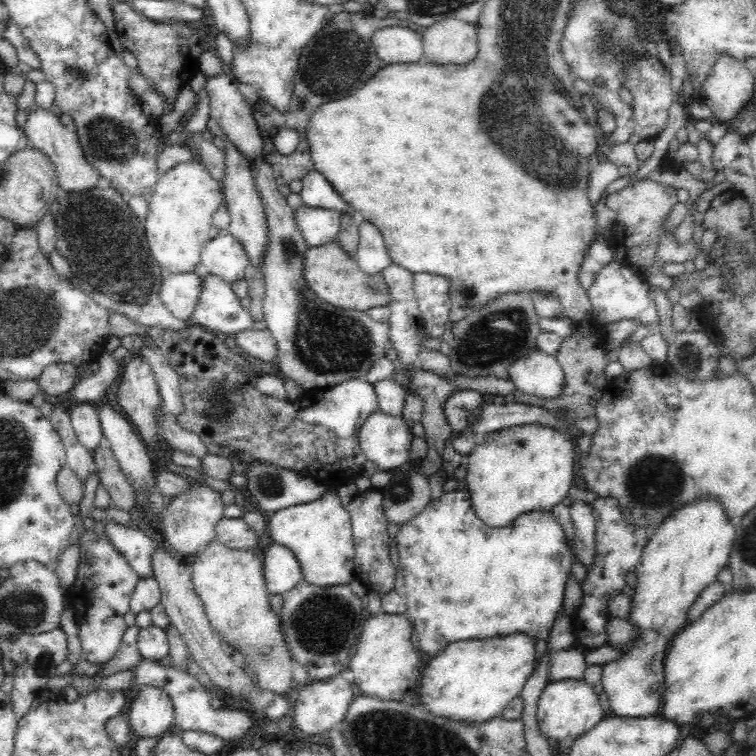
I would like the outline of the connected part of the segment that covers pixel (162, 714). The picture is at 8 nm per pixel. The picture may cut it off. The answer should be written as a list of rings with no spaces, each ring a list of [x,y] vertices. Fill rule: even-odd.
[[[142,687],[130,704],[130,731],[140,737],[160,737],[174,726],[174,703],[166,689]]]

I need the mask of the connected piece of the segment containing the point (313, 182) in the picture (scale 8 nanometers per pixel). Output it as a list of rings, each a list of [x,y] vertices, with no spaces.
[[[310,171],[301,181],[303,185],[299,195],[304,205],[337,210],[341,213],[350,212],[351,206],[338,195],[330,181],[320,172]]]

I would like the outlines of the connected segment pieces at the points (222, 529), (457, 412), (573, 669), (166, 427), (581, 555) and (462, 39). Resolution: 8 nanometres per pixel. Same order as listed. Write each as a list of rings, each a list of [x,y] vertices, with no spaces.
[[[223,517],[222,520],[218,520],[214,531],[216,531],[216,540],[228,548],[251,551],[256,550],[260,542],[256,531],[242,517]]]
[[[462,390],[454,392],[444,402],[446,419],[453,428],[455,435],[461,434],[467,426],[472,415],[484,404],[484,395],[477,391]]]
[[[570,647],[553,652],[549,658],[547,682],[580,680],[586,667],[583,648]]]
[[[163,409],[158,410],[156,415],[158,415],[158,426],[162,428],[162,438],[165,438],[170,446],[199,459],[210,454],[202,439],[195,432],[182,428],[170,413]]]
[[[576,501],[569,507],[572,517],[574,537],[572,539],[572,551],[586,570],[593,563],[596,556],[595,518],[591,504]]]
[[[444,19],[426,27],[423,42],[422,64],[461,65],[477,55],[476,24],[458,19]]]

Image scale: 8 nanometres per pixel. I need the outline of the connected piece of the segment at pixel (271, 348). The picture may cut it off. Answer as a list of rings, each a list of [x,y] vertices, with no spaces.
[[[250,330],[239,333],[236,345],[245,356],[253,356],[262,362],[275,363],[278,359],[278,348],[270,330]]]

